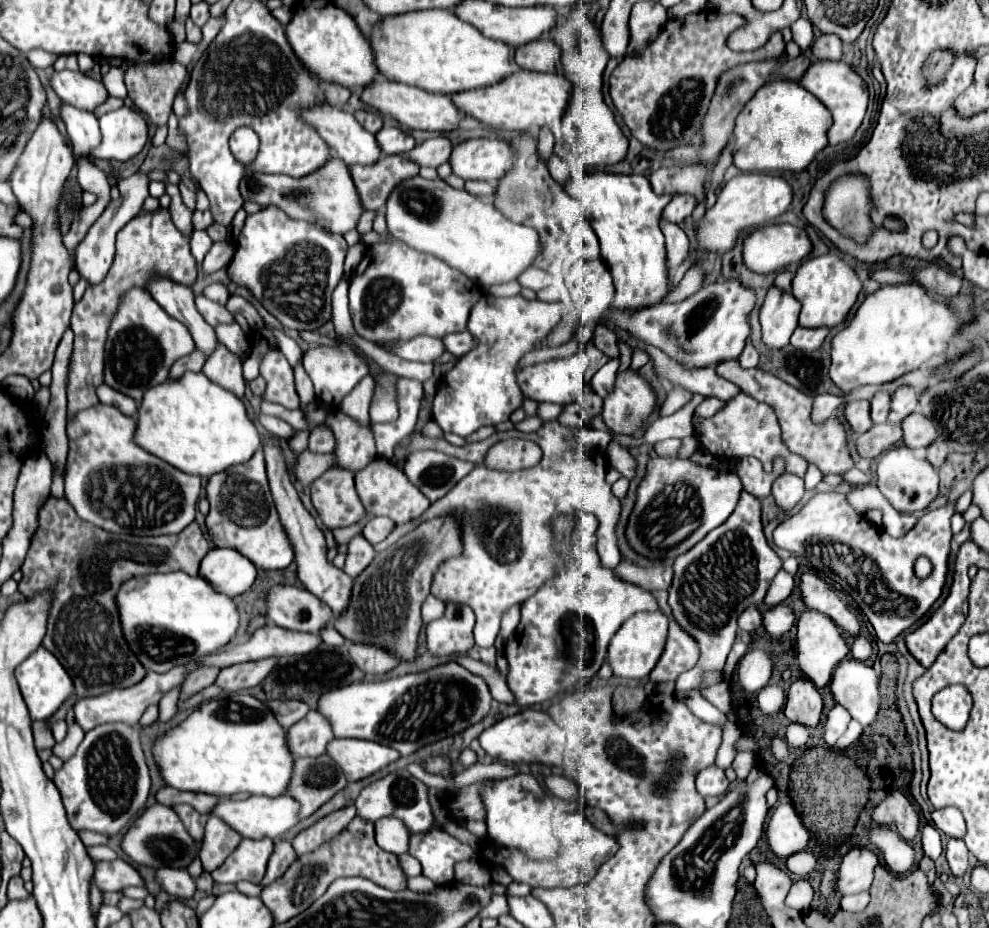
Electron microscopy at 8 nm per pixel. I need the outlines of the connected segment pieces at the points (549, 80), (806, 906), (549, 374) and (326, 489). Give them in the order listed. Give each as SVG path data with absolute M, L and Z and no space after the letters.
M522 70L510 76L510 80L502 80L502 84L494 84L494 88L478 88L478 92L458 92L450 94L454 104L466 112L466 116L474 116L478 122L492 126L496 130L510 132L526 132L536 130L540 126L554 126L560 122L568 102L572 96L572 84L568 78L552 72L540 74Z
M796 880L794 886L790 888L788 892L788 898L786 898L786 904L798 912L808 912L810 910L810 902L812 902L812 896L814 896L814 890L810 886L808 880Z
M588 344L588 350L574 354L570 358L556 358L540 364L526 366L518 372L518 386L526 398L532 398L536 402L556 402L556 404L570 404L576 402L576 394L582 388L586 370L598 372L608 362L608 356L602 354L594 344Z
M344 468L326 470L310 486L310 498L328 530L352 526L366 518L366 510L354 488L354 474Z

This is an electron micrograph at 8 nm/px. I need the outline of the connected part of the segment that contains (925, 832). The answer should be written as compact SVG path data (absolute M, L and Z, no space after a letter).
M926 824L922 828L922 848L924 848L924 854L932 860L936 860L940 854L942 854L942 842L940 842L940 834L934 826Z

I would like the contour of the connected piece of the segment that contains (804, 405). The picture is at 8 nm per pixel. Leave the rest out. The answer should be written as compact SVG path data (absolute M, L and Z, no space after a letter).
M734 360L718 364L716 372L722 378L734 382L744 394L748 394L750 398L754 398L758 402L768 404L776 412L780 428L782 428L782 442L786 444L786 448L792 454L802 456L808 464L814 464L822 474L844 474L854 466L852 456L850 456L848 446L846 446L846 426L844 426L844 422L838 416L830 416L822 424L812 422L812 404L814 404L812 396L806 396L804 392L798 392L796 388L790 388L790 384L778 380L776 376L772 376L772 374L760 370L760 368L744 370Z

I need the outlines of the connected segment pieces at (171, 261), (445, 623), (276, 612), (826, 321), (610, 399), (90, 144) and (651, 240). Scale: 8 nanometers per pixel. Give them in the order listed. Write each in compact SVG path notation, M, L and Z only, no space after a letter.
M158 210L154 214L136 216L130 220L116 236L116 256L106 280L102 284L90 284L76 302L72 312L72 330L74 330L74 350L70 356L70 374L66 380L66 396L68 396L68 412L74 414L82 408L90 408L98 404L96 388L102 384L104 376L104 356L106 356L106 336L110 330L110 320L118 310L122 292L130 288L144 288L154 276L164 276L176 284L192 286L196 282L198 270L196 260L190 252L190 240L178 232L170 214L166 210Z
M446 604L446 612L440 620L426 626L428 650L432 656L454 656L468 654L474 646L474 612L464 604Z
M272 586L266 602L266 616L286 630L318 634L330 624L330 608L306 588Z
M824 254L824 256L804 260L798 266L796 276L792 280L792 294L802 304L800 326L806 326L806 328L838 326L840 322L846 320L846 316L852 310L860 290L862 290L862 280L836 254Z
M624 370L616 378L610 396L604 398L602 420L608 428L620 428L620 434L634 434L644 426L646 418L656 406L656 392L652 384L636 370Z
M62 104L60 116L66 124L66 132L72 140L72 148L76 156L92 156L92 150L98 148L100 140L100 128L98 128L98 118L92 112L78 110L70 104Z
M600 170L572 172L564 190L574 198L580 196L584 218L590 220L600 240L602 260L610 266L616 288L612 304L622 310L636 310L662 302L662 298L670 292L672 282L666 268L664 236L658 222L662 218L672 224L682 224L696 208L696 200L692 196L658 196L652 192L648 178L642 174L612 174Z

